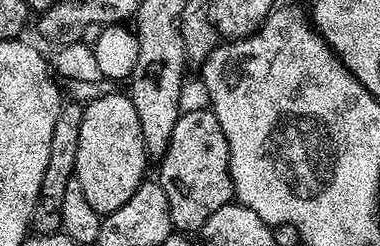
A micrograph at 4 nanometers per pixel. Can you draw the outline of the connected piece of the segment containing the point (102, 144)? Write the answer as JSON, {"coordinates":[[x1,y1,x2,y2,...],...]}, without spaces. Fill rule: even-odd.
{"coordinates":[[112,90,107,96,96,98,83,107,74,176,80,182,84,199,92,205,92,210,96,210,101,217,120,210,120,206,136,194,147,175,146,163,148,157,140,130,140,118,136,118,136,106,132,106,125,91]]}

